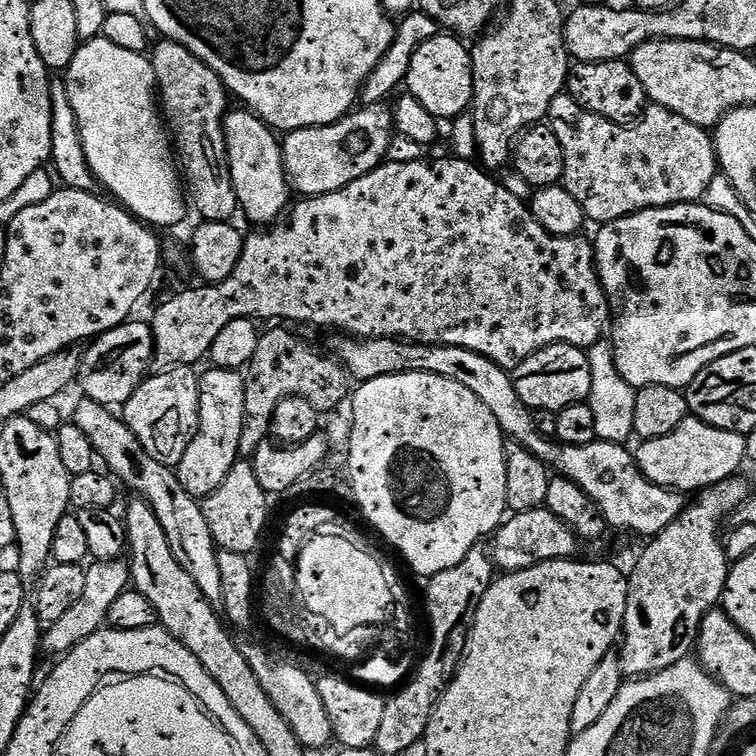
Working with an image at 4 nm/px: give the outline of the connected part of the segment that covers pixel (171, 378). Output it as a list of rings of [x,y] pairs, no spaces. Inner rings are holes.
[[[191,367],[170,368],[149,375],[122,405],[122,419],[142,442],[146,454],[158,462],[175,466],[182,462],[186,446],[196,433],[200,417],[200,376]]]

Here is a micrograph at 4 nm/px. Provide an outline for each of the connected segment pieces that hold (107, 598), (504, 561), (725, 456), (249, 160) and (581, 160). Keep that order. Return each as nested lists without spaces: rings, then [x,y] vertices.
[[[123,559],[105,560],[92,567],[96,568],[89,567],[86,571],[86,586],[82,589],[82,598],[78,598],[73,608],[63,618],[58,618],[58,622],[47,625],[42,636],[42,648],[47,655],[49,652],[55,658],[63,658],[86,638],[101,631],[108,624],[110,606],[114,606],[118,594],[129,591],[130,568]]]
[[[547,506],[511,513],[490,537],[490,555],[501,573],[521,572],[535,564],[551,560],[570,560],[577,555],[582,541],[576,531]]]
[[[689,415],[677,428],[670,430],[670,434],[645,440],[639,446],[641,448],[635,449],[634,455],[645,478],[680,494],[696,494],[718,482],[729,480],[741,471],[740,467],[746,464],[748,454],[746,439],[741,433],[715,428],[694,415]]]
[[[229,111],[224,118],[230,178],[234,182],[234,194],[239,211],[245,212],[256,226],[268,226],[279,221],[290,204],[290,185],[284,169],[284,150],[277,133],[255,112],[240,111],[244,112]]]
[[[567,94],[554,98],[546,117],[547,123],[558,134],[564,155],[562,187],[580,203],[585,217],[597,225],[609,224],[623,216],[647,208],[668,208],[671,204],[690,204],[704,200],[704,191],[718,174],[716,145],[709,129],[694,126],[678,114],[665,108],[649,106],[634,124],[615,124],[598,114],[588,112]]]

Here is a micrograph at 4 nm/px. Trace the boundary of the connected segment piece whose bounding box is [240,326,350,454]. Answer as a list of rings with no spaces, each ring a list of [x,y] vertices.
[[[272,326],[269,332],[265,331],[258,342],[258,350],[254,350],[254,358],[248,363],[244,377],[244,393],[246,402],[244,403],[244,425],[242,426],[242,442],[240,443],[241,453],[255,453],[259,444],[265,443],[269,439],[272,426],[272,415],[274,406],[282,398],[287,396],[301,396],[309,400],[320,413],[328,414],[331,408],[336,408],[340,403],[347,401],[350,396],[350,377],[348,371],[339,360],[331,355],[323,356],[312,344],[307,344],[300,336],[295,336],[292,332],[287,332],[287,327]]]

